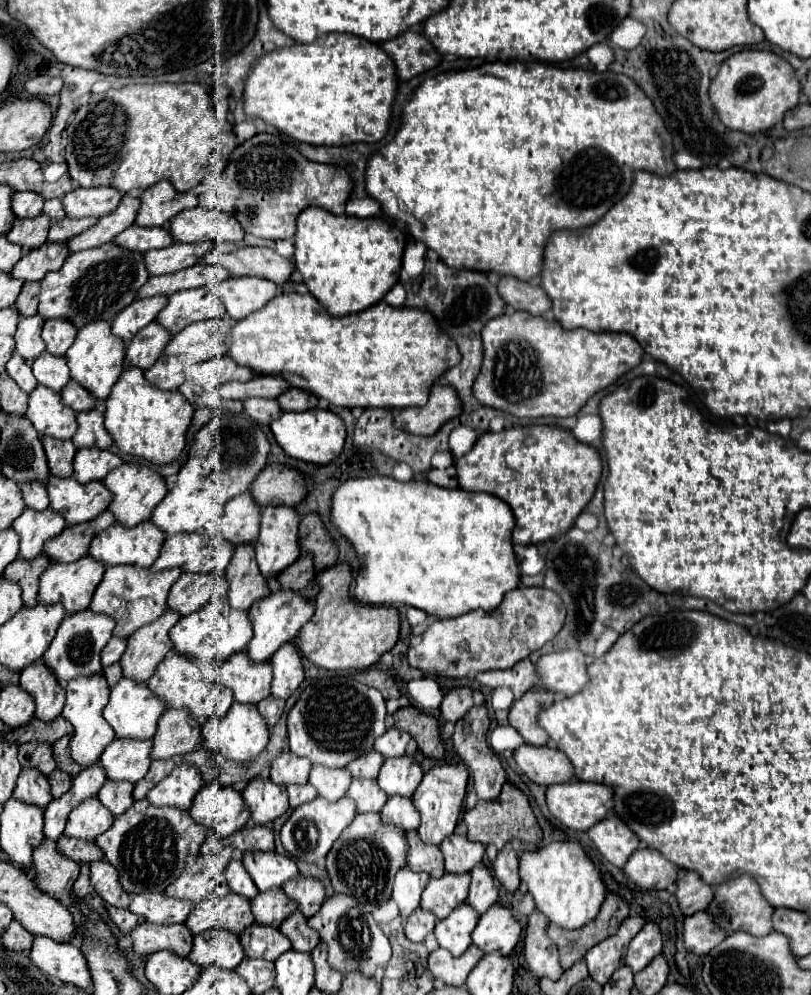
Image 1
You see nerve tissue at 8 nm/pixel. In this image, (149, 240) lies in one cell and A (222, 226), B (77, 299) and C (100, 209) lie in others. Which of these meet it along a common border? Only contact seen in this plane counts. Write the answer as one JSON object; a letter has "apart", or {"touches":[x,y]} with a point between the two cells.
{"A":{"touches":[169,234]},"B":{"touches":[126,248]},"C":"apart"}

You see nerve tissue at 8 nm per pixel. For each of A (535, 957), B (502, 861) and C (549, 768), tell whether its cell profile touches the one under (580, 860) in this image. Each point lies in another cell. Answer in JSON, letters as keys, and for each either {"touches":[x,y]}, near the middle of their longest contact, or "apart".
{"A":{"touches":[543,915]},"B":{"touches":[518,868]},"C":"apart"}

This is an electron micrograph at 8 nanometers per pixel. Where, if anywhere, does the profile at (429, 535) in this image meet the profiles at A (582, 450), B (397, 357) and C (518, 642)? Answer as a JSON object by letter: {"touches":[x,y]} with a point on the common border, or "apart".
{"A":{"touches":[498,498]},"B":"apart","C":{"touches":[478,609]}}

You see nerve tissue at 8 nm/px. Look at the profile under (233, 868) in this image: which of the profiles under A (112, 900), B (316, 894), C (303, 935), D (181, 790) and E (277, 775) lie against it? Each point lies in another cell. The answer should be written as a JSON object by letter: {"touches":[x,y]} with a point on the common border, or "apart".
{"A":"apart","B":"apart","C":"apart","D":"apart","E":"apart"}

